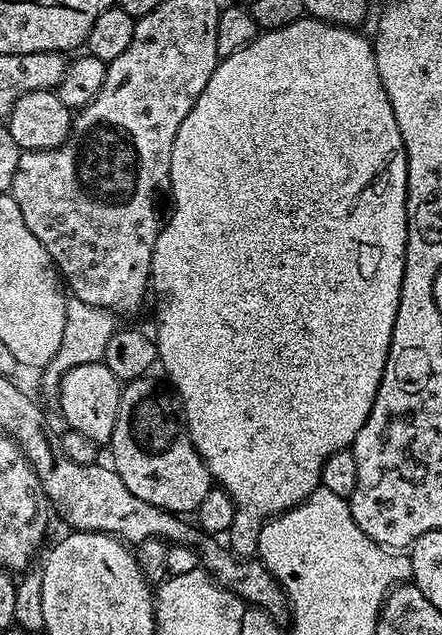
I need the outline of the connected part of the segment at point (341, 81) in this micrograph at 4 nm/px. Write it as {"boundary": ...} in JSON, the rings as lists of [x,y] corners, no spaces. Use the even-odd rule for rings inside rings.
{"boundary":[[[304,17],[284,27],[264,30],[256,35],[249,45],[245,45],[245,49],[237,49],[237,53],[222,56],[215,67],[213,77],[209,77],[209,85],[201,89],[201,97],[197,97],[193,109],[189,109],[189,117],[185,117],[185,121],[181,121],[181,129],[177,129],[171,154],[169,199],[172,204],[175,202],[175,212],[172,213],[168,223],[166,220],[160,226],[159,236],[153,245],[149,284],[150,294],[152,296],[155,294],[155,319],[159,322],[155,331],[153,330],[155,348],[159,351],[158,362],[161,367],[163,363],[164,373],[171,378],[170,386],[181,404],[181,415],[187,424],[187,432],[191,435],[195,452],[205,461],[212,480],[227,490],[227,496],[235,502],[235,516],[229,532],[229,546],[236,555],[251,557],[259,550],[259,534],[264,523],[308,499],[321,486],[319,478],[325,461],[333,453],[348,450],[355,442],[357,433],[361,433],[361,425],[365,425],[369,417],[369,409],[373,409],[373,401],[377,397],[377,389],[381,385],[381,377],[389,353],[389,341],[393,337],[393,321],[397,317],[397,305],[401,297],[401,277],[405,269],[405,249],[407,248],[407,150],[401,141],[401,129],[397,129],[397,117],[393,117],[393,105],[389,101],[389,93],[385,93],[385,85],[381,85],[381,73],[377,73],[372,40],[368,36],[366,39],[354,26],[326,23],[324,19]]]}

